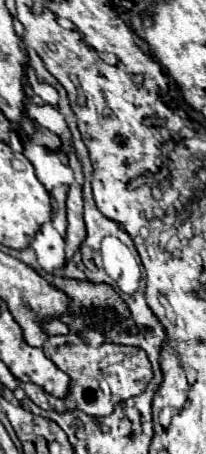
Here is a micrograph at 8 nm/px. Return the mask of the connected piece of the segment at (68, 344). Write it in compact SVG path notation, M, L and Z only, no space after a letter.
M78 333L52 335L44 347L48 357L72 379L68 397L58 401L56 397L48 395L44 389L32 383L24 383L22 389L42 409L54 409L58 413L82 411L90 417L108 417L116 405L144 393L150 381L154 379L154 371L144 349L130 345L114 345L114 343L102 343L102 345L104 349L96 349L90 343L86 343L84 337Z

